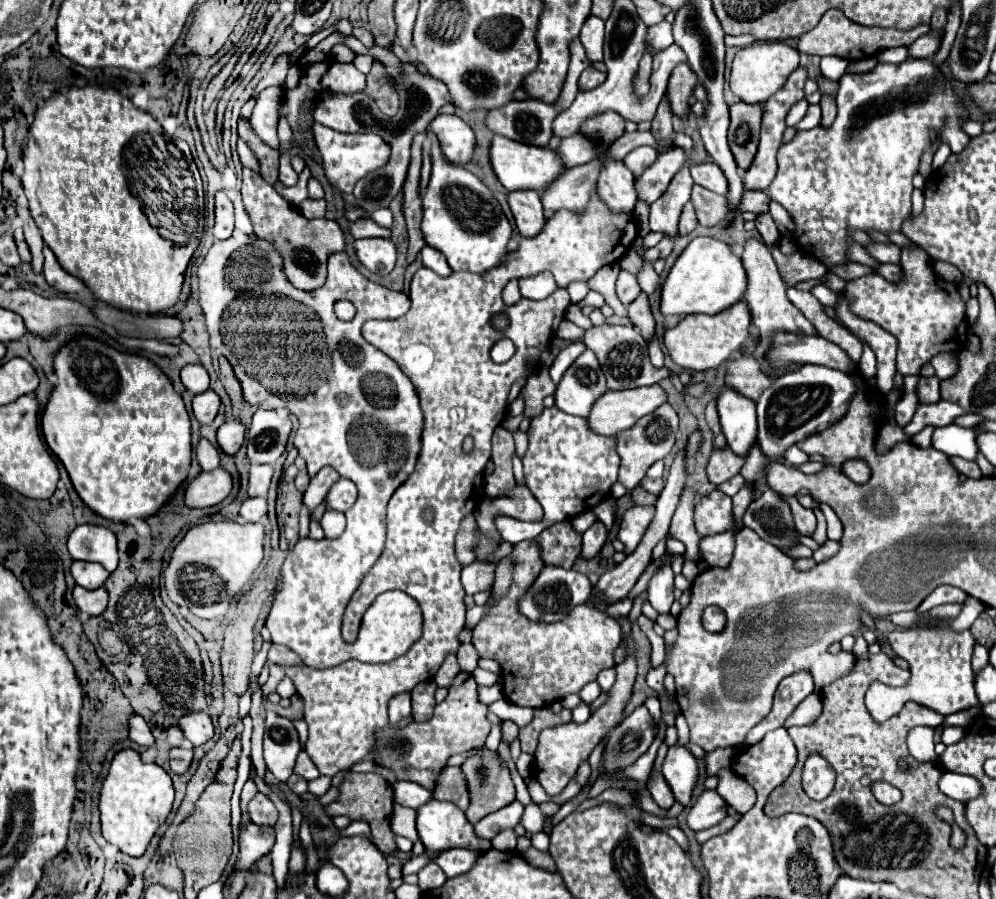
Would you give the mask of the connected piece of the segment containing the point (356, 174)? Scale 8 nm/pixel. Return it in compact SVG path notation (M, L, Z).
M314 123L314 139L322 155L322 167L329 182L340 191L352 194L356 181L370 171L382 167L390 159L390 147L374 133L338 133L330 127Z

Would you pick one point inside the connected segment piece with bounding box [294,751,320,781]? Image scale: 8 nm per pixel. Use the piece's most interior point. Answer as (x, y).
(305, 768)

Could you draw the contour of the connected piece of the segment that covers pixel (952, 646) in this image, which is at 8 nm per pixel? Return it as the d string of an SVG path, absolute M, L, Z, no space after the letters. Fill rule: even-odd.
M926 617L926 625L916 625L904 631L890 631L886 641L898 657L908 661L912 677L904 687L898 689L878 681L871 684L866 692L866 707L876 721L886 721L888 717L896 715L908 701L920 703L940 715L950 715L958 709L980 705L974 693L974 677L970 667L972 647L976 643L970 631L956 633L950 629L950 621Z

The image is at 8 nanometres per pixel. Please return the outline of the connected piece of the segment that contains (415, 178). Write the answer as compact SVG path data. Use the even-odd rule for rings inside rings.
M418 133L412 139L412 161L408 169L408 177L404 183L404 217L406 217L406 227L408 227L408 237L410 237L410 247L408 247L408 265L414 263L416 255L420 249L426 245L420 223L422 223L422 197L418 193L418 181L420 181L420 167L422 167L422 143L426 139L426 133Z

